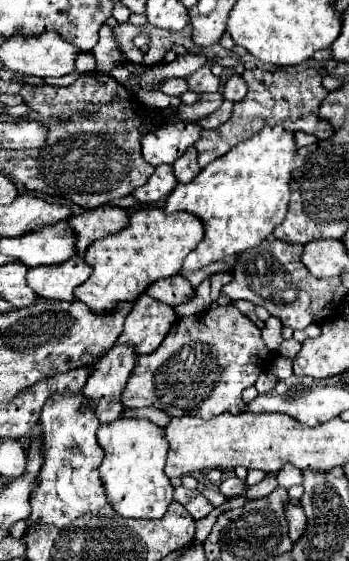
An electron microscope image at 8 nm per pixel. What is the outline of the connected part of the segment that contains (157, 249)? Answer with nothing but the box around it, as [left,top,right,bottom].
[74,206,202,312]

